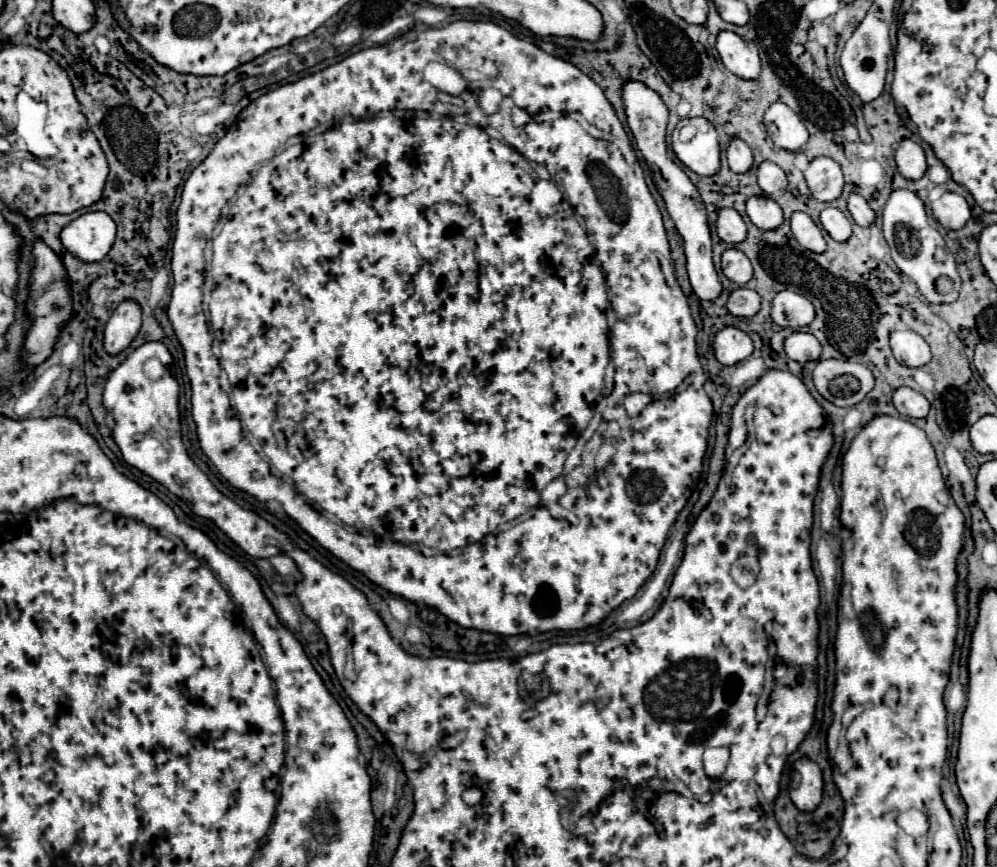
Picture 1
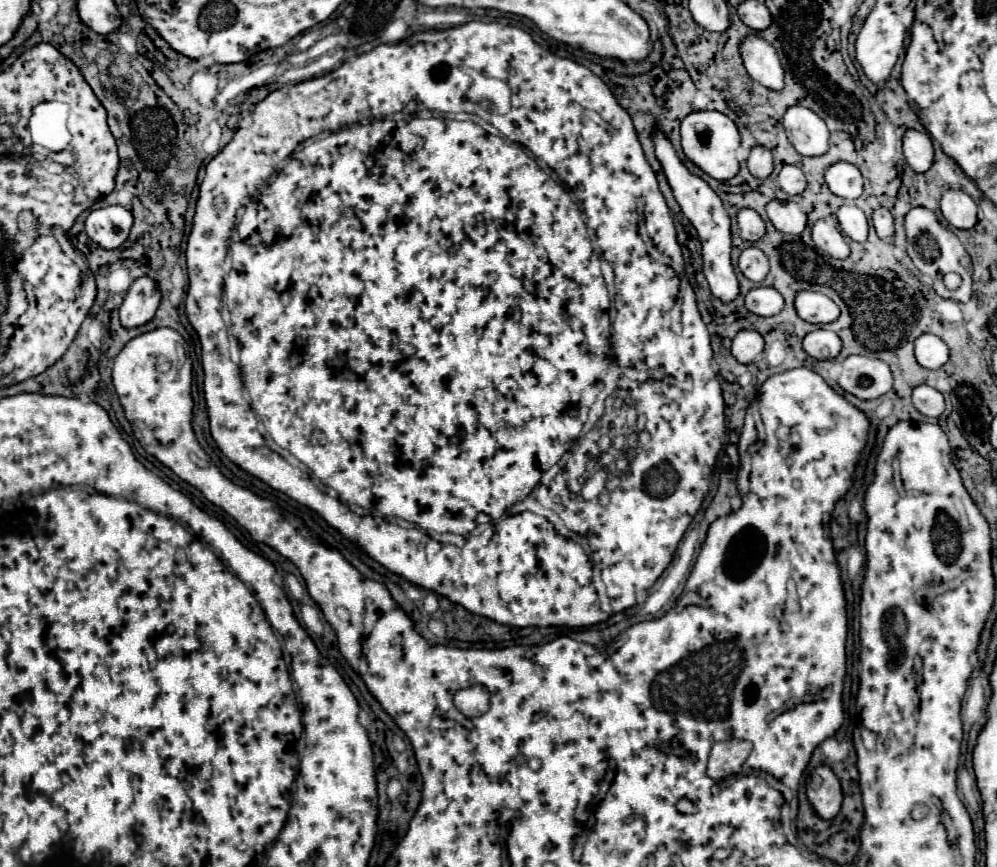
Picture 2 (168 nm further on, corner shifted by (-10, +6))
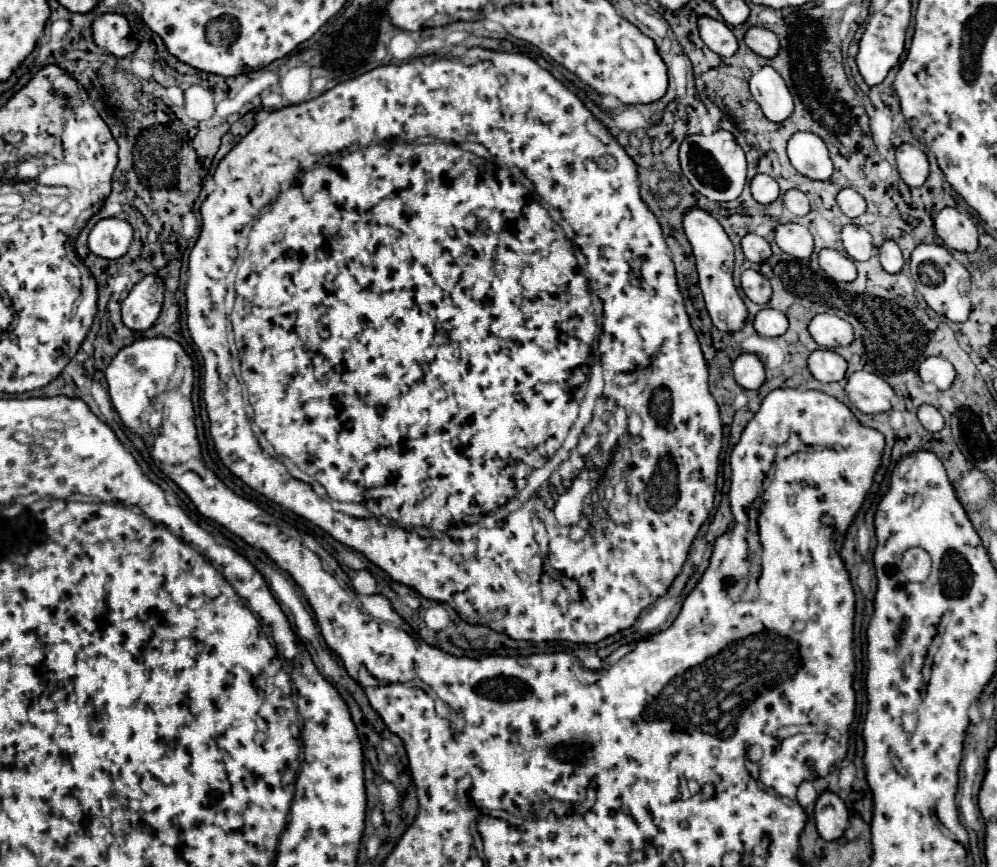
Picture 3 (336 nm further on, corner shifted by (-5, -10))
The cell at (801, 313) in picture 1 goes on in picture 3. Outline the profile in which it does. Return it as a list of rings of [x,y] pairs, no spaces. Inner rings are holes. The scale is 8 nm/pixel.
[[[835,314],[815,316],[809,324],[809,332],[813,340],[823,348],[849,346],[853,342],[853,326]]]

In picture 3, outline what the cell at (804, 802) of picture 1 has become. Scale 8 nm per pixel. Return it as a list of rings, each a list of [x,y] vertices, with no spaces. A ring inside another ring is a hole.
[[[823,792],[815,802],[815,824],[823,840],[839,840],[849,826],[845,802],[833,792]]]

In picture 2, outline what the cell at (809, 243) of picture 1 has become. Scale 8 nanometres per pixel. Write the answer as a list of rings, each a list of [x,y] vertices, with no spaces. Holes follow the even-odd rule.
[[[816,220],[814,222],[812,240],[814,240],[818,250],[822,250],[834,258],[846,258],[850,254],[850,248],[844,242],[840,230],[830,220]]]

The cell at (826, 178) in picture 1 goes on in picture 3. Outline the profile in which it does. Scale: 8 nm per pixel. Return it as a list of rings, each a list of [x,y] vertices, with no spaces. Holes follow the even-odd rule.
[[[843,188],[839,194],[837,194],[837,202],[839,202],[839,208],[843,210],[843,214],[847,214],[849,218],[857,218],[865,212],[867,204],[863,200],[861,194],[857,194],[855,190],[851,188]]]

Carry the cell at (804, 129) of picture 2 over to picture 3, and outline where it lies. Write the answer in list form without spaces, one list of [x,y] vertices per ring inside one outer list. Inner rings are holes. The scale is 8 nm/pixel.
[[[797,132],[787,144],[787,154],[797,172],[811,180],[829,180],[833,162],[825,142],[813,132]]]

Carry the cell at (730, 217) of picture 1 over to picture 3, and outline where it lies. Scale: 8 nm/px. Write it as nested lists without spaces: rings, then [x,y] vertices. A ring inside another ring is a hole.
[[[747,234],[747,236],[743,238],[741,246],[743,246],[745,258],[747,258],[749,262],[761,264],[761,262],[765,262],[765,260],[771,256],[771,246],[769,246],[769,242],[767,242],[765,238],[757,236],[757,234]]]

